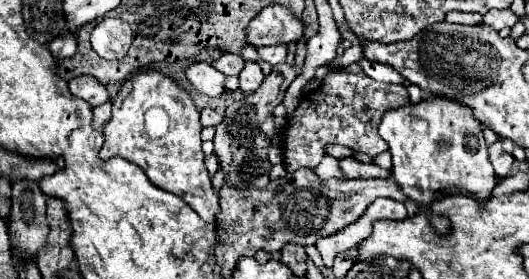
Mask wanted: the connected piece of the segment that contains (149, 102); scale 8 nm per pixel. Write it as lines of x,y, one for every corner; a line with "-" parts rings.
139,68
121,84
111,102
113,114
103,126
105,144
99,152
99,158
109,160
113,156
121,156
137,164
155,186
163,186
167,192
181,196
203,220
215,222
219,200
203,162
203,126
199,122
199,110
195,108
191,94
167,74
161,74
153,68

